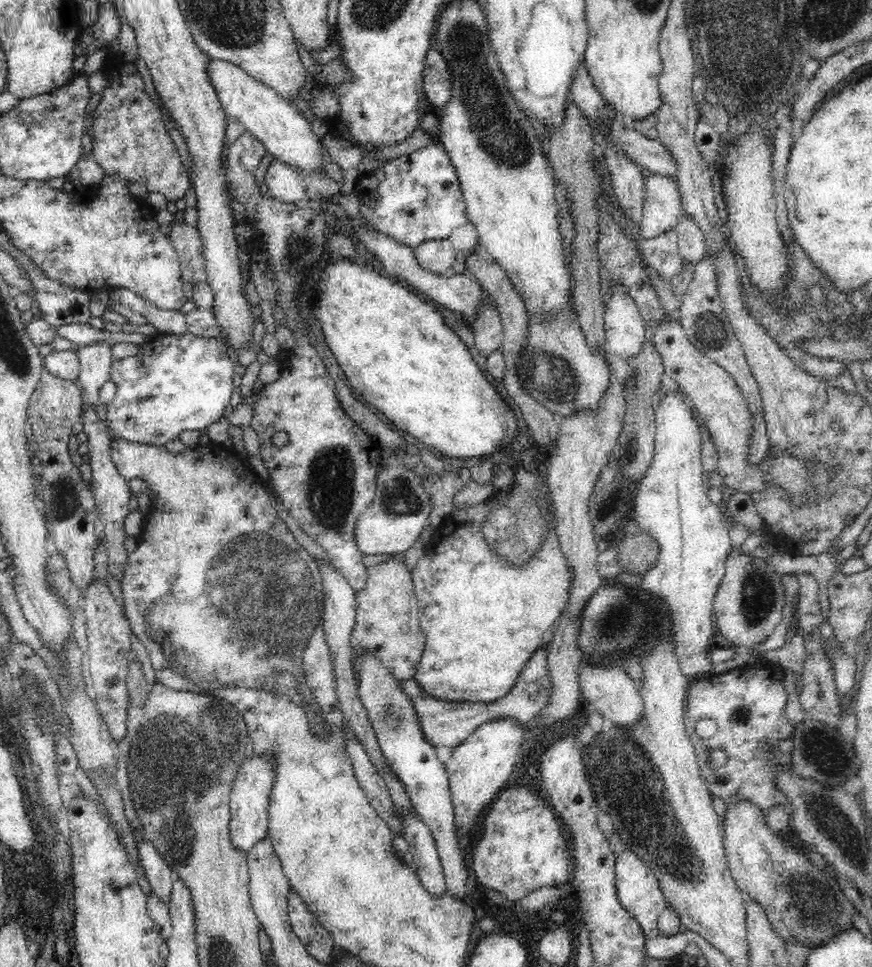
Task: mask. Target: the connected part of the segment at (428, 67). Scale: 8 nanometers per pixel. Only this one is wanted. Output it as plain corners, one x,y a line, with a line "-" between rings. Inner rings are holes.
432,47
428,49
425,58
425,67
421,87
424,89
425,98
435,106
440,108
450,98
451,76
448,65
440,52

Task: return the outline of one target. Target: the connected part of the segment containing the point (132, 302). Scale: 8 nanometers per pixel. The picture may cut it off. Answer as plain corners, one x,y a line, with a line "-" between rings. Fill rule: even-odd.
126,288
112,289
110,296
113,300
128,306
134,312
139,312
146,318
148,324
155,327
160,334
188,333
186,317
181,311
162,310
154,303

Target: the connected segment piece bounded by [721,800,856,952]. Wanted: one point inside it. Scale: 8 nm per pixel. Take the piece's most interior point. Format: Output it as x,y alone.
799,900

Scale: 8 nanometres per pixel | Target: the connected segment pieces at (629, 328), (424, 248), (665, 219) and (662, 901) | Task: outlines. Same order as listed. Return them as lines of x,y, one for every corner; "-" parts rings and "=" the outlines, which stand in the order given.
614,284
604,306
605,344
609,354
618,354
625,361
638,356
644,346
645,324
637,304
628,296
625,286
=
430,239
413,249
418,264
437,275
448,274
456,259
456,250
449,239
=
654,174
645,178
645,202
642,208
641,238
656,238
674,229
682,215
677,179
=
631,850
616,855
615,885
620,906
624,908
630,918
635,919
647,940
656,938
659,935
658,916
665,909
667,900
650,866

